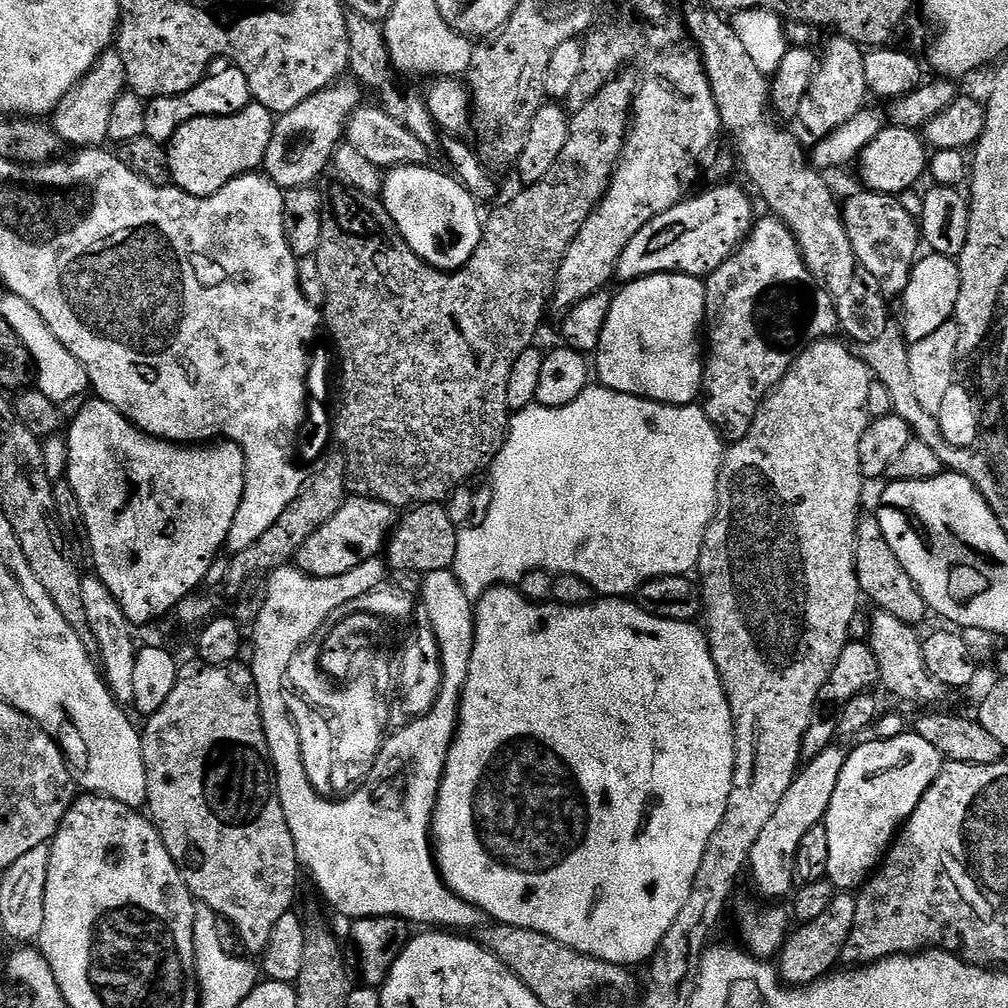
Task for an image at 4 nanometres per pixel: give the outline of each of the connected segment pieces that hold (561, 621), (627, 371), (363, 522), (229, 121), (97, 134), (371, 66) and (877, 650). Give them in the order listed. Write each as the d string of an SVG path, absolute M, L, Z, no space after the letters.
M501 586L491 588L486 595L481 596L474 604L476 617L476 637L474 650L470 658L470 670L466 682L462 685L462 694L459 693L460 718L456 726L456 738L448 751L448 761L444 767L444 777L440 783L440 794L436 800L436 810L433 821L434 859L439 867L444 883L452 892L456 892L466 902L478 906L484 911L485 917L491 918L498 924L509 924L526 930L538 930L538 934L546 934L574 950L611 964L633 966L651 961L660 947L666 930L678 918L682 906L686 906L686 898L690 898L698 868L702 866L702 858L710 846L710 838L714 838L714 830L723 822L726 806L732 789L734 766L736 765L736 731L732 725L732 711L728 705L728 695L720 681L718 670L714 666L712 651L708 645L708 637L703 631L689 621L668 620L648 612L639 603L628 598L596 598L590 604L570 606L555 602L537 602L525 598L524 593L516 586Z
M663 272L657 276L643 276L641 280L633 280L625 283L624 288L619 293L613 295L610 314L606 318L606 326L602 330L602 338L598 342L594 353L594 372L600 375L599 383L603 387L614 390L615 392L625 392L631 396L640 396L643 400L655 400L657 404L674 404L677 406L692 406L697 403L704 387L704 362L705 357L702 355L702 340L696 335L701 335L705 327L704 311L706 310L706 294L704 293L705 281L699 276L686 276L682 272Z
M349 495L342 510L326 522L326 526L318 526L310 538L298 550L294 561L295 567L307 576L318 578L334 578L362 566L362 562L375 560L385 551L388 537L398 523L397 509L386 502L371 500L365 496Z
M255 102L249 103L246 110L229 116L195 116L193 120L188 120L175 132L167 145L175 187L181 188L191 196L203 198L218 194L218 190L226 187L231 180L255 173L264 163L266 150L270 146L270 138L275 128L274 113Z
M109 50L101 56L92 71L81 80L80 85L56 107L54 127L67 145L76 144L77 149L95 148L109 143L112 130L112 113L126 91L128 74L119 51Z
M349 15L348 41L350 42L348 66L351 75L358 76L362 81L368 82L370 87L376 88L376 96L380 99L377 100L378 107L386 114L390 114L394 122L406 126L406 130L410 130L410 134L414 134L414 138L418 138L418 142L422 142L430 150L435 149L442 140L441 129L437 128L436 119L430 114L427 99L421 93L419 96L418 93L400 85L401 77L392 67L383 27L377 21L365 16Z
M877 611L872 618L872 629L867 638L867 643L872 645L874 654L878 658L878 670L880 671L880 684L883 691L889 697L897 696L908 704L928 704L924 706L936 706L944 695L949 695L950 689L942 682L933 680L932 675L926 670L926 662L922 658L922 646L924 645L921 633L913 625L902 622L902 618L896 618L889 612Z

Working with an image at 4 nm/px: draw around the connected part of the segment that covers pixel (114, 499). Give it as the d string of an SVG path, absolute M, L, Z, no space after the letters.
M92 398L89 404L84 404L80 408L80 413L71 417L70 423L66 429L66 443L68 446L68 466L66 469L66 481L68 480L68 488L70 492L76 496L76 502L80 505L82 514L84 515L85 530L87 532L86 544L92 547L92 560L100 567L100 576L103 583L111 590L113 596L116 597L118 603L120 603L120 609L124 611L124 616L127 618L129 624L133 626L139 626L139 624L148 624L151 620L160 620L164 615L171 613L175 610L179 604L184 601L190 595L193 595L197 591L196 588L204 579L208 576L208 571L212 568L212 563L216 560L216 555L219 554L220 548L222 549L228 543L228 535L230 534L230 526L234 526L234 514L238 514L238 506L244 501L244 475L246 474L246 462L244 461L244 452L237 444L232 443L231 440L221 439L219 442L204 442L199 446L189 446L188 444L177 444L170 440L160 440L157 436L148 436L141 428L137 428L135 424L132 424L117 410L114 406L110 406L106 401L99 398Z

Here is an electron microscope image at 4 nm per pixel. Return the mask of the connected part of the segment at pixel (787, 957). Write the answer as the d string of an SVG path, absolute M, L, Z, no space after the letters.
M838 894L834 902L830 902L830 910L825 910L820 917L814 918L814 922L800 924L797 932L795 929L784 941L784 947L778 953L778 971L785 985L812 984L815 980L824 979L841 963L850 930L854 930L856 899L852 894Z

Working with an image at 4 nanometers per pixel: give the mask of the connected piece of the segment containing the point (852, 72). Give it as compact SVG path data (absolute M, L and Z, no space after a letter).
M833 35L833 40L824 48L824 56L819 57L818 67L808 93L802 98L798 117L801 124L812 138L829 136L835 128L842 126L854 114L865 107L870 93L866 86L865 49L846 36Z

